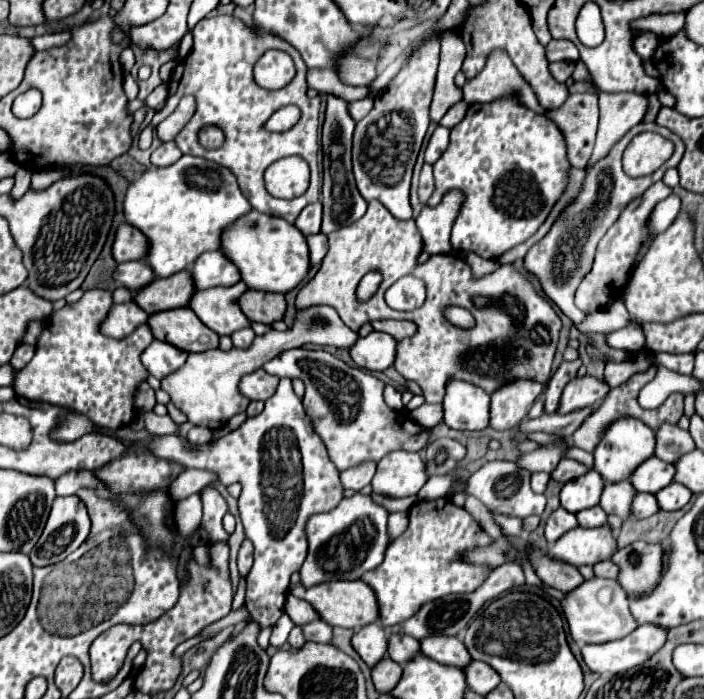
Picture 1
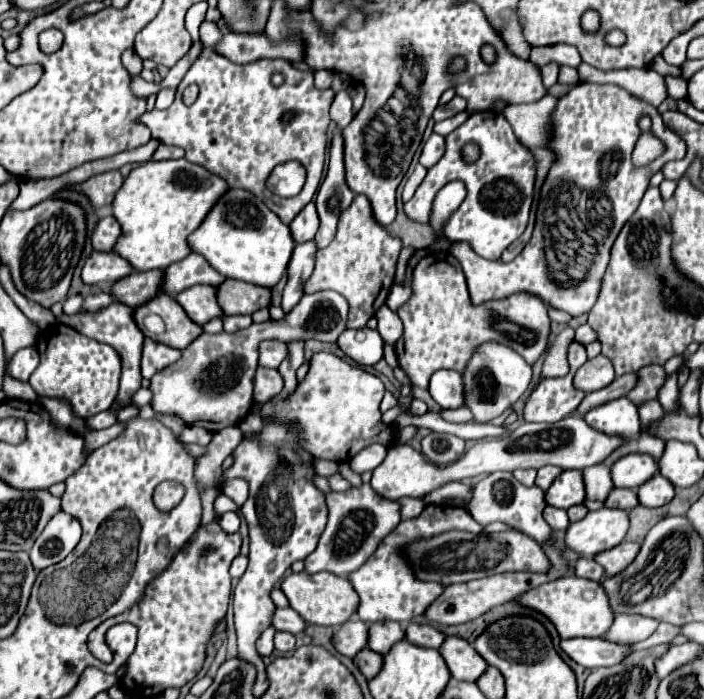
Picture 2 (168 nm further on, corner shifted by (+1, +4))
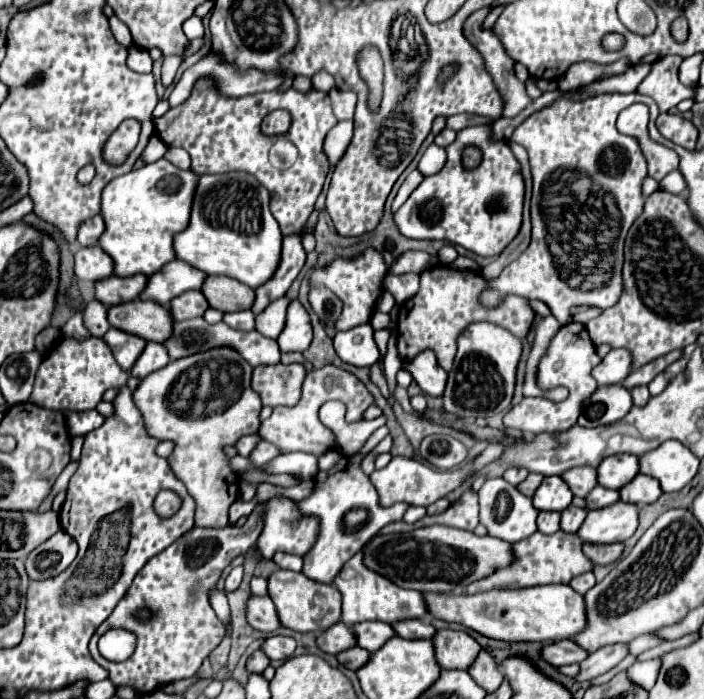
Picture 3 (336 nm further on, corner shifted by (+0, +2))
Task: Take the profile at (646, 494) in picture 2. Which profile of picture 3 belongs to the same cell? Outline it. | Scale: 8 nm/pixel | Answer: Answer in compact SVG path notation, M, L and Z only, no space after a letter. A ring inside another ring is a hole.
M638 474L638 478L634 478L632 482L620 488L622 502L632 502L638 506L656 502L660 496L662 496L662 488L658 486L658 480L644 474Z

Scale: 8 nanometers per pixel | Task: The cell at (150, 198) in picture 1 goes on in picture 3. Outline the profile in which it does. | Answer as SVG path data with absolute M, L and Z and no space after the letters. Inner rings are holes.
M162 158L114 178L104 188L102 218L106 232L100 236L98 246L112 256L116 276L152 276L166 262L174 260L174 234L186 230L190 224L190 204L194 202L198 178L192 170L180 170Z

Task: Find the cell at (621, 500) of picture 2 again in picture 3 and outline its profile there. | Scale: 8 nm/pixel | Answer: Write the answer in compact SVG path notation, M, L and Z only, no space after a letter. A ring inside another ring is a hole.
M596 486L588 496L586 496L586 502L588 502L588 508L594 510L594 508L604 508L604 506L610 506L612 502L618 502L618 490L610 490L610 488L604 488L604 486Z

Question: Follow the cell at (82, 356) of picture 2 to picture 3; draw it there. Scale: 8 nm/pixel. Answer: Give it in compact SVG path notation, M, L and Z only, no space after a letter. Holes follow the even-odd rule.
M60 338L38 368L30 402L58 412L86 412L98 406L106 390L122 388L126 386L126 380L128 374L116 364L112 350L100 338Z

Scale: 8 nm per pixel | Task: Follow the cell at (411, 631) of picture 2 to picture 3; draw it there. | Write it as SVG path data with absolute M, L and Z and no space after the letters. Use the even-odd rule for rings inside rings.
M402 620L402 622L396 622L392 628L394 628L394 632L398 636L410 638L410 640L412 638L426 638L426 640L430 640L436 634L436 628L426 624L426 622L422 622L422 620Z

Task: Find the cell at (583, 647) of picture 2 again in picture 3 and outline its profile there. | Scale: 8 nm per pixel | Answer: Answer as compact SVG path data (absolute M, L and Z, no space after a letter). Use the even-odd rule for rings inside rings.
M558 640L552 642L542 650L542 656L546 662L554 666L566 666L566 664L580 664L588 658L588 654L574 642L574 640Z

